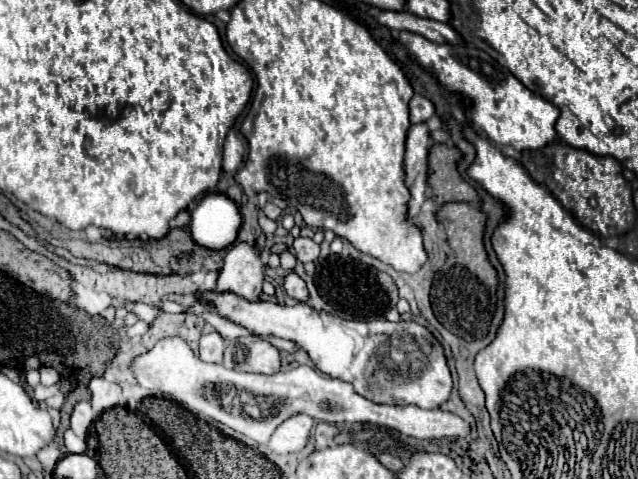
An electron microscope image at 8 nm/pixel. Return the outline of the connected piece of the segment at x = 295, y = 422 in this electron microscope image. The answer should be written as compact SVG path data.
M296 413L294 417L288 417L278 429L274 431L268 447L274 453L294 453L304 449L310 431L314 427L314 419L306 417L306 413Z

